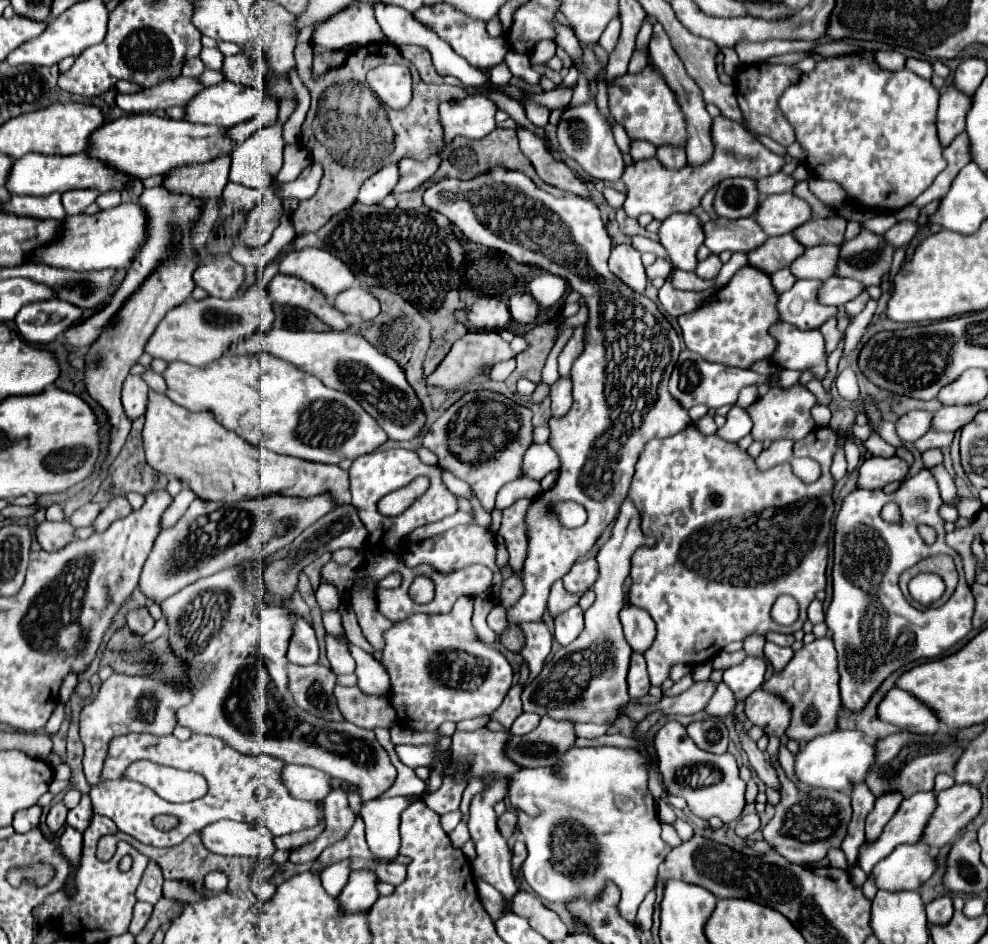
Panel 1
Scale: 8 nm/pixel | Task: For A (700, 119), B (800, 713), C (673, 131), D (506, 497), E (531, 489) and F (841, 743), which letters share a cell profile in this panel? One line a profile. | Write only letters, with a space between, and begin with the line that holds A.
A
B
C
D E
F

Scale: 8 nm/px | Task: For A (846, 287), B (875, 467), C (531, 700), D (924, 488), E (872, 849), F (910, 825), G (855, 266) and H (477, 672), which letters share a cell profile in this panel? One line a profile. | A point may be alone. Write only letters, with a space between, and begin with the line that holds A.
A
B
C
D
E F
G
H

